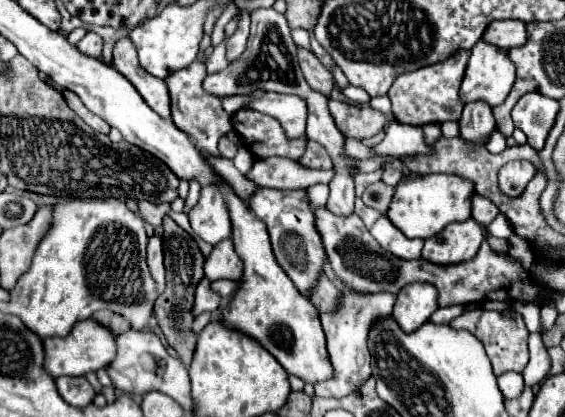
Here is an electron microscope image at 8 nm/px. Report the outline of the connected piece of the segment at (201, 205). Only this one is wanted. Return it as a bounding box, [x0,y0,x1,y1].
[188,186,232,246]

